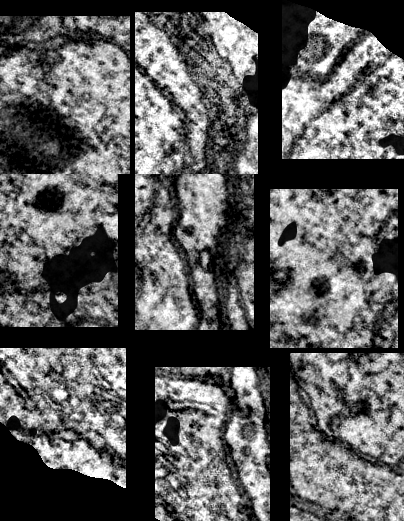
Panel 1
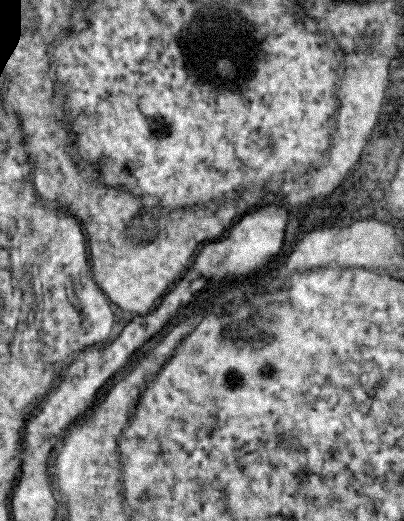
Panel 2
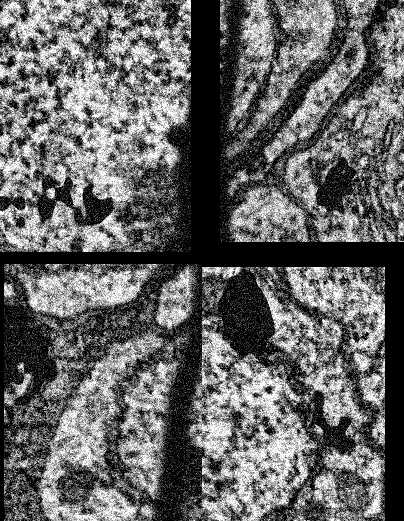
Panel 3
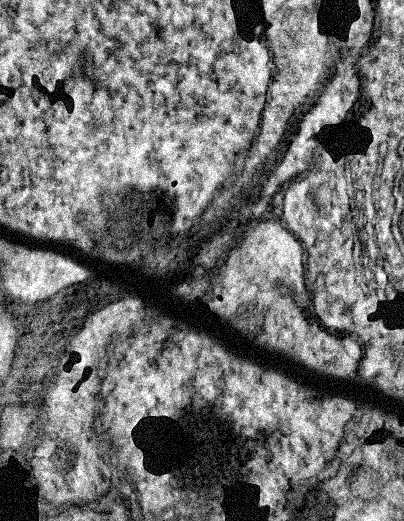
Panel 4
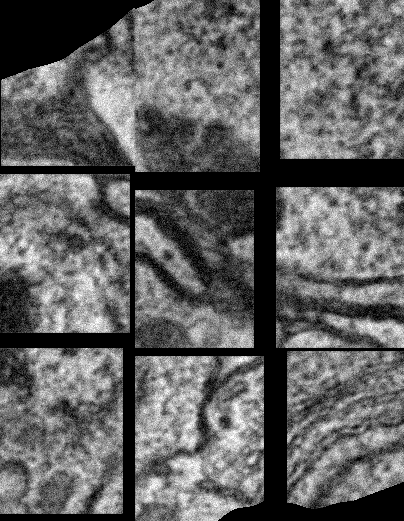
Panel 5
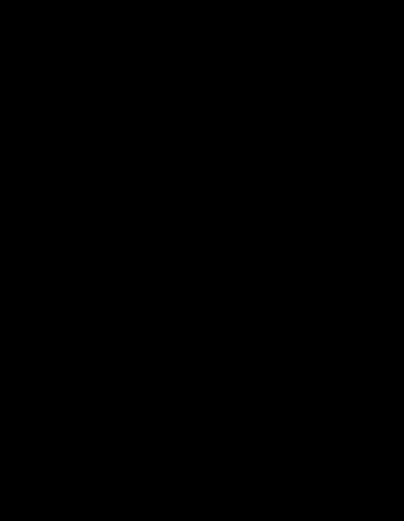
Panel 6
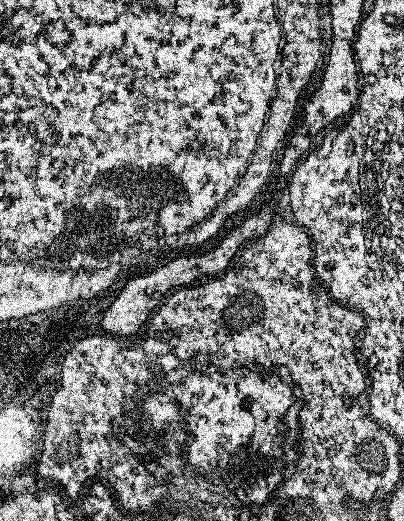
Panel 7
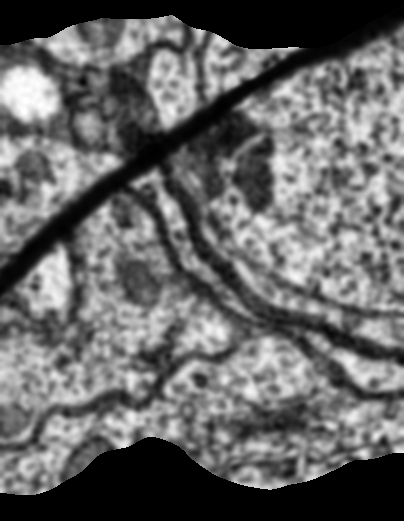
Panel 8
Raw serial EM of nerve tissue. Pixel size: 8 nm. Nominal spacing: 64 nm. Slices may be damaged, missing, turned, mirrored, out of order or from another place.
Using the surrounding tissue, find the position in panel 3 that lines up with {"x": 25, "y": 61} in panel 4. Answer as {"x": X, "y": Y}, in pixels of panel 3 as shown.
{"x": 38, "y": 43}

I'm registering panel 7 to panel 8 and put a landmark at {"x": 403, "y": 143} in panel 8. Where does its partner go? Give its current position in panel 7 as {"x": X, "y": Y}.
{"x": 126, "y": 34}

